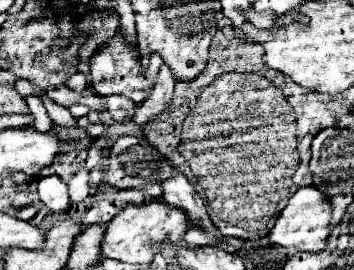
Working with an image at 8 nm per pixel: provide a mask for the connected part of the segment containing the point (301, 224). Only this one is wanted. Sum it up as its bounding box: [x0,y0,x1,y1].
[266,186,330,252]

